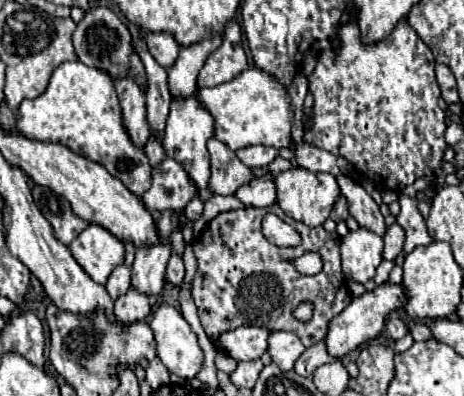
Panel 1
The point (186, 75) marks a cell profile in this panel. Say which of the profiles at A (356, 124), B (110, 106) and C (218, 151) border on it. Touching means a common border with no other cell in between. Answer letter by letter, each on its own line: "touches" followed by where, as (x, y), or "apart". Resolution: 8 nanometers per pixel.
A: apart
B: apart
C: apart

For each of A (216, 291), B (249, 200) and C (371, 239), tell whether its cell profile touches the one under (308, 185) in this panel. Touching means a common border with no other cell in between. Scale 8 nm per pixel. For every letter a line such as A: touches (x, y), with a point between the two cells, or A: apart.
A: touches (293, 218)
B: touches (275, 189)
C: apart

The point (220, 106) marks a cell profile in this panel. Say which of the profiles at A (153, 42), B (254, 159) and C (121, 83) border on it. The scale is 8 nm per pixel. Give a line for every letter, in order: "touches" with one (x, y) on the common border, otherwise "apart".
A: apart
B: touches (258, 144)
C: apart

